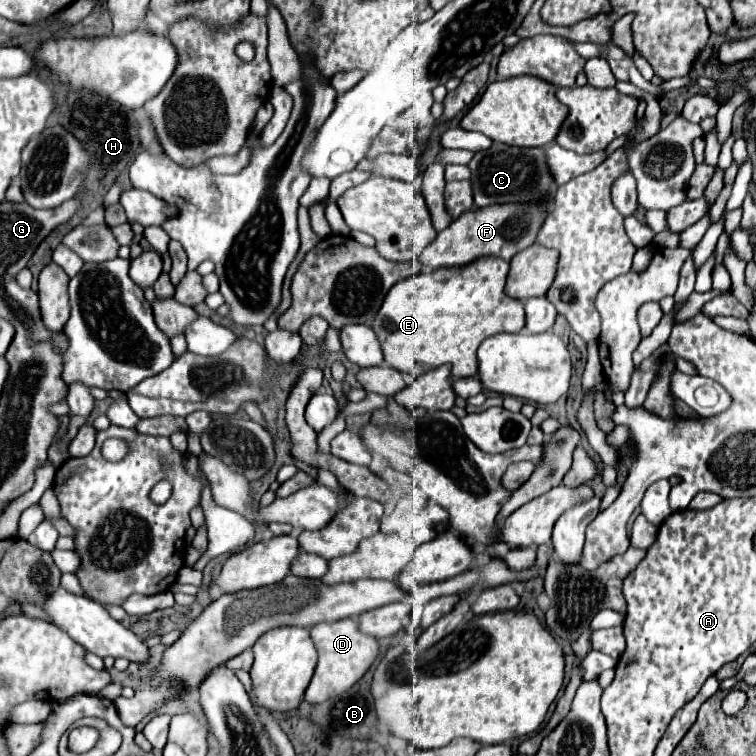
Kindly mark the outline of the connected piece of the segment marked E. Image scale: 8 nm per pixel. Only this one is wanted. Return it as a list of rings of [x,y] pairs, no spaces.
[[[479,257],[461,267],[445,267],[435,269],[429,275],[419,273],[409,279],[395,283],[395,287],[387,293],[379,315],[373,321],[373,329],[377,331],[379,343],[383,347],[385,363],[391,367],[409,373],[409,369],[419,363],[427,367],[439,367],[443,363],[451,363],[453,377],[475,377],[477,375],[477,349],[479,345],[497,333],[519,333],[525,327],[525,311],[519,299],[509,297],[505,289],[505,277],[509,271],[509,263],[499,257]]]

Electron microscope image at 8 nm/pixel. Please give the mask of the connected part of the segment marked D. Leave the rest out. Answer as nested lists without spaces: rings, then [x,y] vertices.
[[[343,619],[343,621],[333,621],[333,623],[323,621],[311,627],[311,639],[319,651],[319,663],[305,691],[305,701],[309,703],[323,703],[347,691],[369,671],[369,667],[379,655],[379,641],[371,635],[361,633],[357,619]]]

